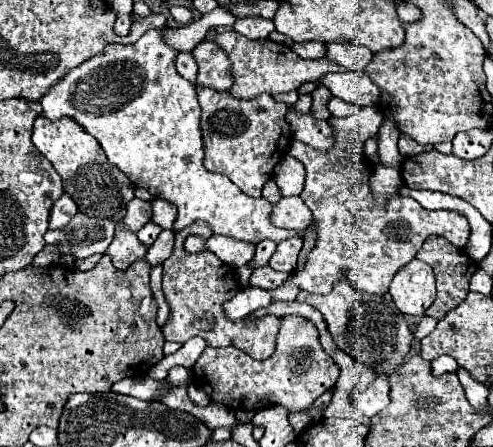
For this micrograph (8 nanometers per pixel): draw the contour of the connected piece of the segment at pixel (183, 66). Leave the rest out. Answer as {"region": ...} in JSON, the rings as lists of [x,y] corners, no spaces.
{"region":[[[180,52],[178,58],[176,58],[176,68],[178,72],[190,80],[192,84],[196,84],[196,76],[198,76],[198,64],[194,60],[194,56],[190,52]]]}

